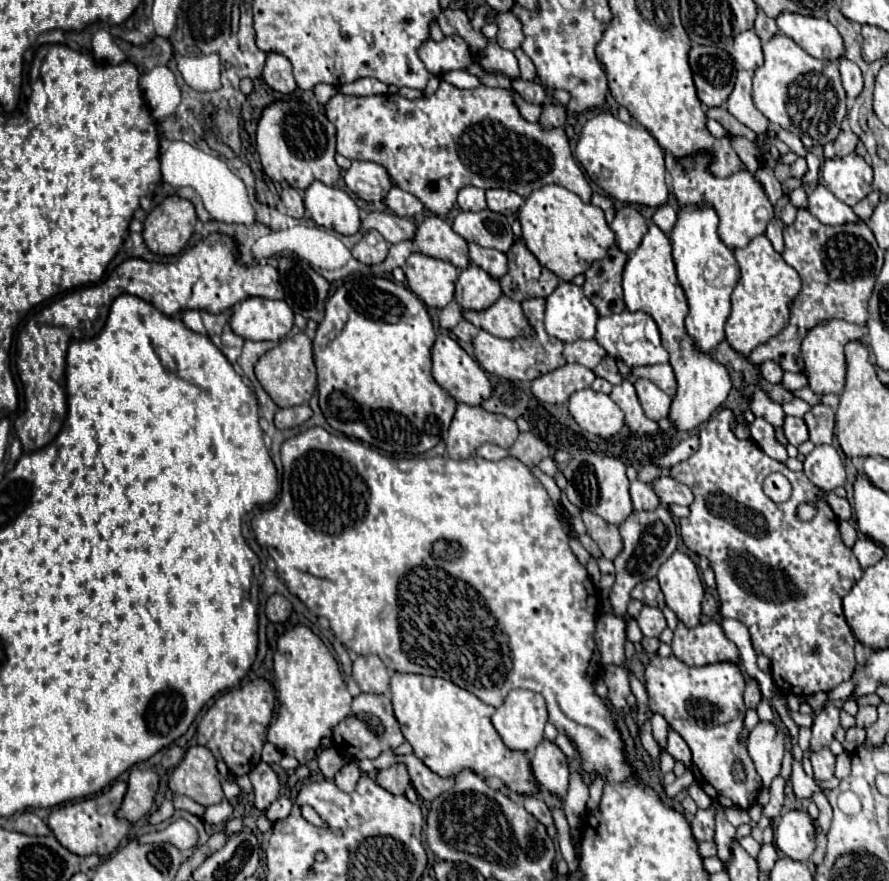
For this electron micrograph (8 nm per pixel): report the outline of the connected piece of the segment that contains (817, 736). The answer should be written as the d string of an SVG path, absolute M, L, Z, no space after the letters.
M824 706L822 712L818 712L814 716L814 724L812 724L812 740L810 740L810 752L814 752L814 748L824 748L834 740L834 732L840 726L838 720L838 708L834 706Z

